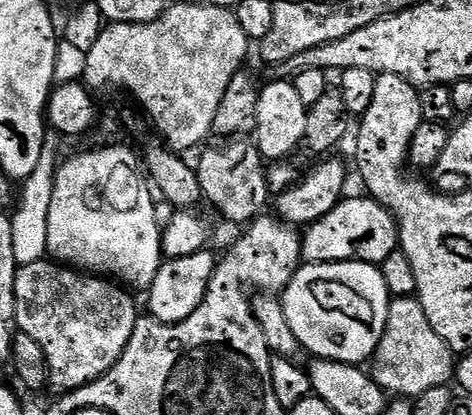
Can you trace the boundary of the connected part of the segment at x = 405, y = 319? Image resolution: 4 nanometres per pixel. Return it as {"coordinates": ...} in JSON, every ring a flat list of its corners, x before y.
{"coordinates":[[392,298,385,333,373,356,373,377,384,391,395,397,414,397,425,393,425,389,446,387,452,382,456,362,450,345,437,337,437,329,429,325,418,298]]}

